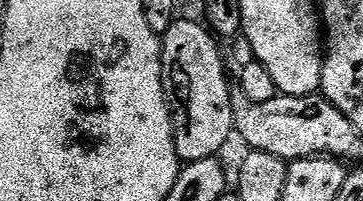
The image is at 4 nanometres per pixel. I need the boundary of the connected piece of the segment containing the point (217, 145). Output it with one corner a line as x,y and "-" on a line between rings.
178,17
174,19
171,29
160,36
161,41
161,76
165,86
165,100
169,103
169,111
173,115
173,136
175,149
182,164
203,161
220,156
225,142
234,138
233,126
233,92
229,75
225,72
225,59
217,48
218,40
204,22
196,23
193,19

